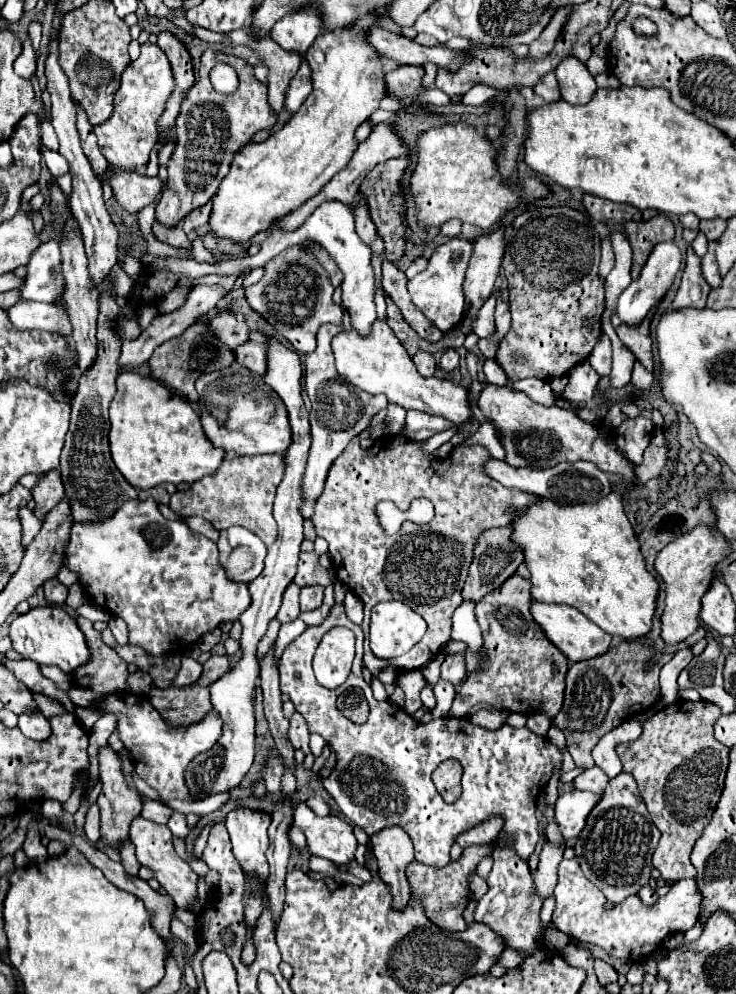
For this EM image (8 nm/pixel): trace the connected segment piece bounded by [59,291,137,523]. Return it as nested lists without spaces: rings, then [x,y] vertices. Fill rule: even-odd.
[[[103,291],[101,309],[97,321],[97,357],[93,365],[83,373],[77,395],[71,403],[71,421],[65,435],[65,447],[61,453],[59,473],[65,485],[65,493],[71,505],[75,523],[105,521],[125,501],[137,499],[137,491],[125,481],[115,467],[109,453],[109,403],[115,395],[115,379],[119,375],[117,355],[121,351],[121,339],[113,339],[113,315],[117,315],[117,303]]]

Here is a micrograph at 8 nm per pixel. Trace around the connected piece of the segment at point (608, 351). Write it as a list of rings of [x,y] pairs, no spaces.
[[[601,337],[597,347],[593,349],[593,355],[589,355],[589,363],[593,365],[593,368],[597,373],[603,376],[609,376],[612,366],[612,348],[609,337]]]

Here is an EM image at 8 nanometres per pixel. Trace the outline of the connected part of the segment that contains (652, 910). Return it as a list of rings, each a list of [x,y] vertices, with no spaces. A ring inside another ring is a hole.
[[[573,857],[569,861],[563,859],[559,865],[555,901],[557,905],[553,911],[553,921],[563,933],[579,941],[593,943],[605,949],[611,957],[639,961],[643,955],[651,955],[653,951],[657,951],[669,933],[685,933],[697,923],[703,895],[697,889],[695,879],[681,879],[675,881],[669,893],[661,897],[655,905],[643,905],[637,895],[631,895],[623,903],[615,905],[613,911],[605,911],[605,897],[601,889],[595,887],[589,879],[585,879],[577,857]]]

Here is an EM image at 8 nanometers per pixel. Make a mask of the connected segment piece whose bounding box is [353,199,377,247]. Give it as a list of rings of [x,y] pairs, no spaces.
[[[363,199],[357,203],[357,207],[355,207],[353,213],[355,213],[355,229],[357,229],[357,235],[371,247],[373,241],[377,239],[377,229],[373,225],[371,217],[369,217],[369,211],[367,211]]]

